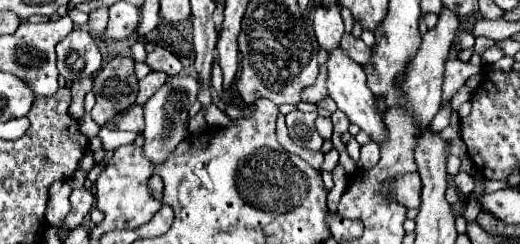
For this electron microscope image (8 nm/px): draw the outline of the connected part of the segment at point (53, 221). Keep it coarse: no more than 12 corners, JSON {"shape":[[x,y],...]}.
{"shape":[[55,181],[49,189],[49,225],[63,225],[71,211],[67,181]]}

